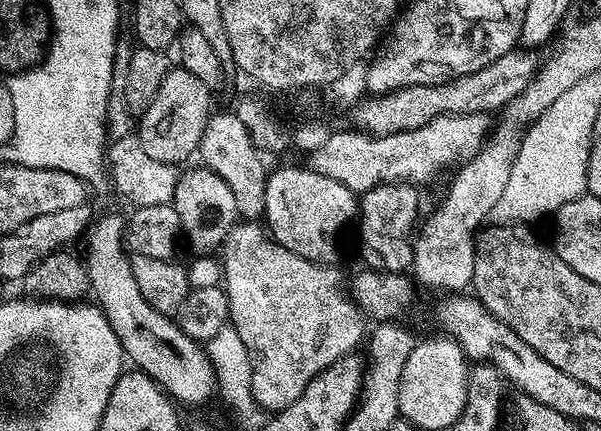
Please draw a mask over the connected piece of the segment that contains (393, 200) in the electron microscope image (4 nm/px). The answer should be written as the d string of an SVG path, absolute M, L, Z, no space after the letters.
M395 183L377 185L367 193L361 194L360 212L357 214L356 222L358 221L358 249L362 252L361 264L365 268L374 269L378 273L405 274L413 266L412 234L419 220L417 192L419 193L419 190L413 184Z

